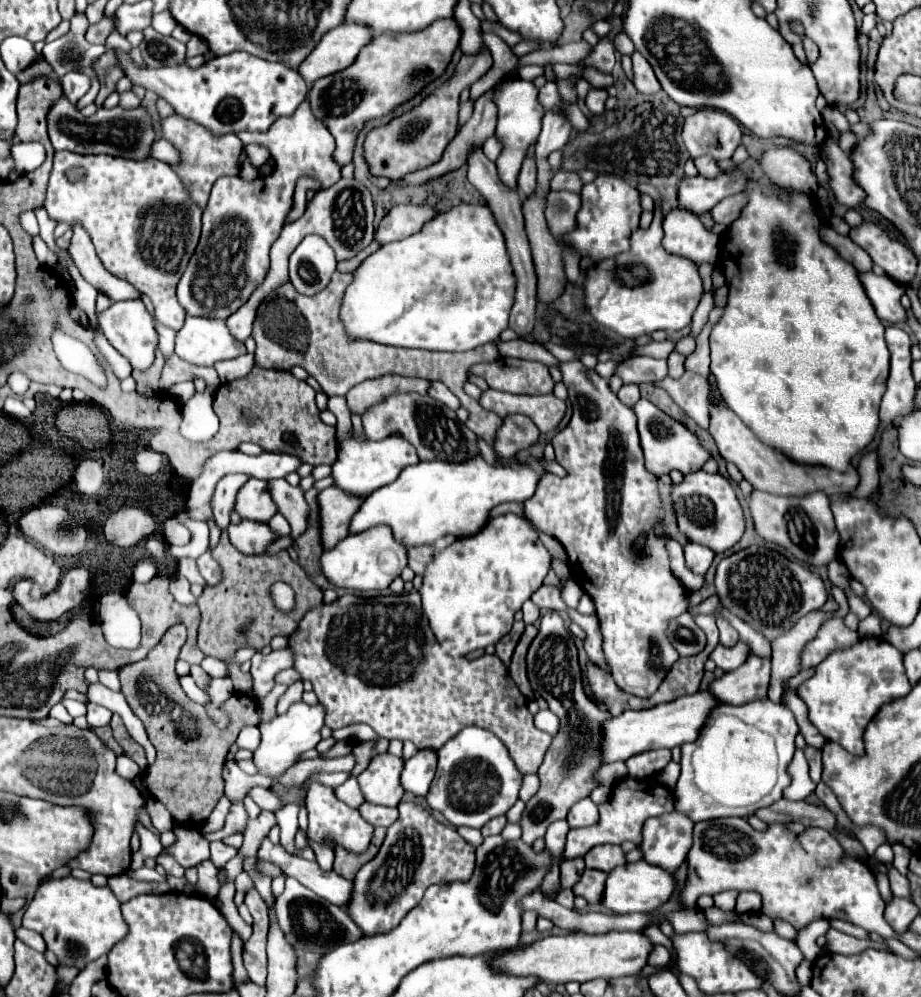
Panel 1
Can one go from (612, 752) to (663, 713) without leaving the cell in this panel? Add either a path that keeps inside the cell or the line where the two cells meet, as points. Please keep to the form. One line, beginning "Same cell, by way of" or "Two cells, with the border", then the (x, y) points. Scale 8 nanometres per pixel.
Same cell, by way of (639, 740)

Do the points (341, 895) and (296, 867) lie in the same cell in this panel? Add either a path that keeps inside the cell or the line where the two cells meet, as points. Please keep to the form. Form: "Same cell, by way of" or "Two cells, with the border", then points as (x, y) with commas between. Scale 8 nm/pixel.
Same cell, by way of (319, 882)

